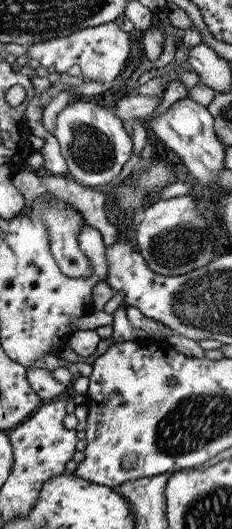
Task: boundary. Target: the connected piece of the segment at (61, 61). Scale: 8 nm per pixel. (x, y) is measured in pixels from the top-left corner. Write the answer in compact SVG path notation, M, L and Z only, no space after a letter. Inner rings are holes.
M108 22L96 27L87 27L64 37L57 37L44 43L33 43L28 45L28 57L31 63L41 67L54 67L54 71L61 75L67 75L68 69L72 65L79 65L82 70L82 76L74 79L83 81L100 81L102 83L114 82L116 77L124 71L126 61L130 59L130 35L124 32L115 22Z

